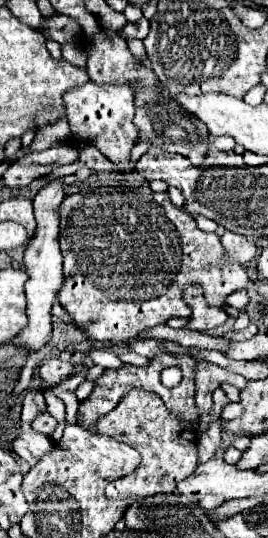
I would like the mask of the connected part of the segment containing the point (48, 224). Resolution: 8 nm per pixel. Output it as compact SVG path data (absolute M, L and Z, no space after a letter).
M60 180L50 182L48 186L44 186L36 198L34 198L34 216L36 216L36 234L30 240L26 252L24 252L24 266L26 266L26 274L28 274L28 282L26 282L26 300L28 300L28 326L16 336L16 344L20 348L24 348L28 354L38 352L42 346L46 346L50 342L50 334L52 334L52 304L58 298L58 290L64 282L64 274L62 274L62 252L58 246L58 226L60 226L60 216L58 216L58 208L64 200L64 184Z

